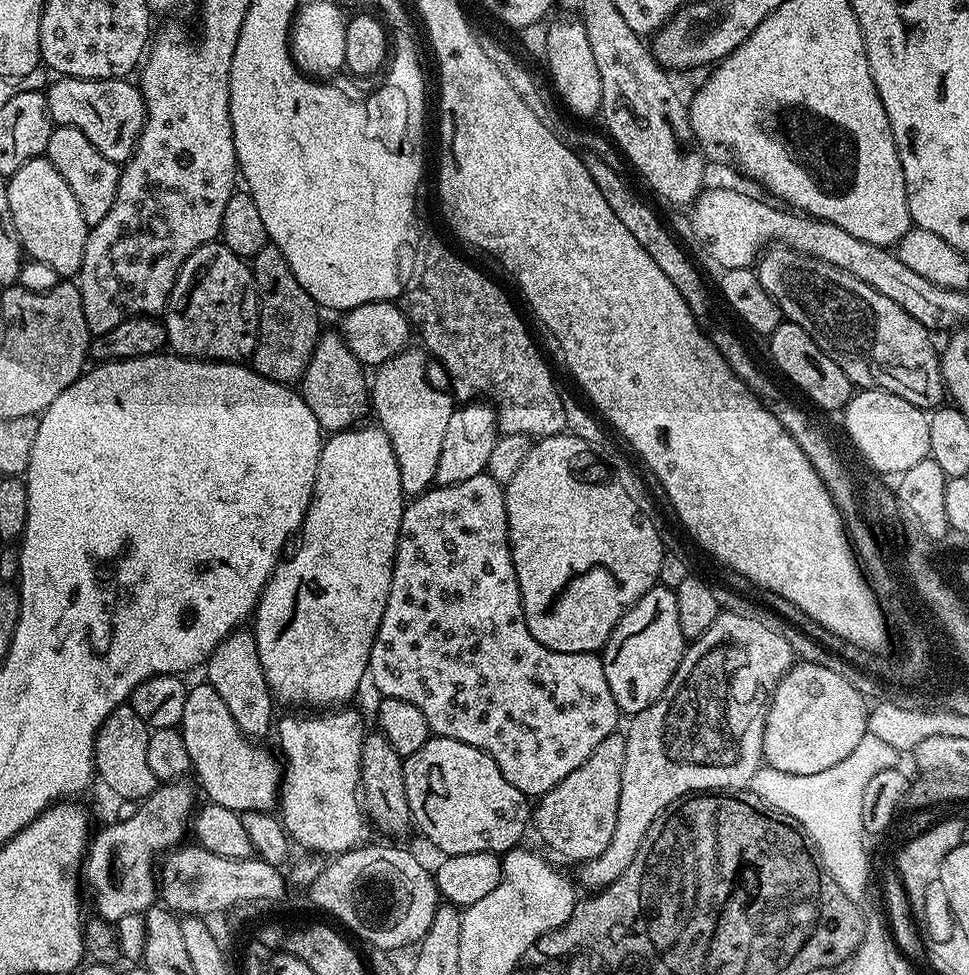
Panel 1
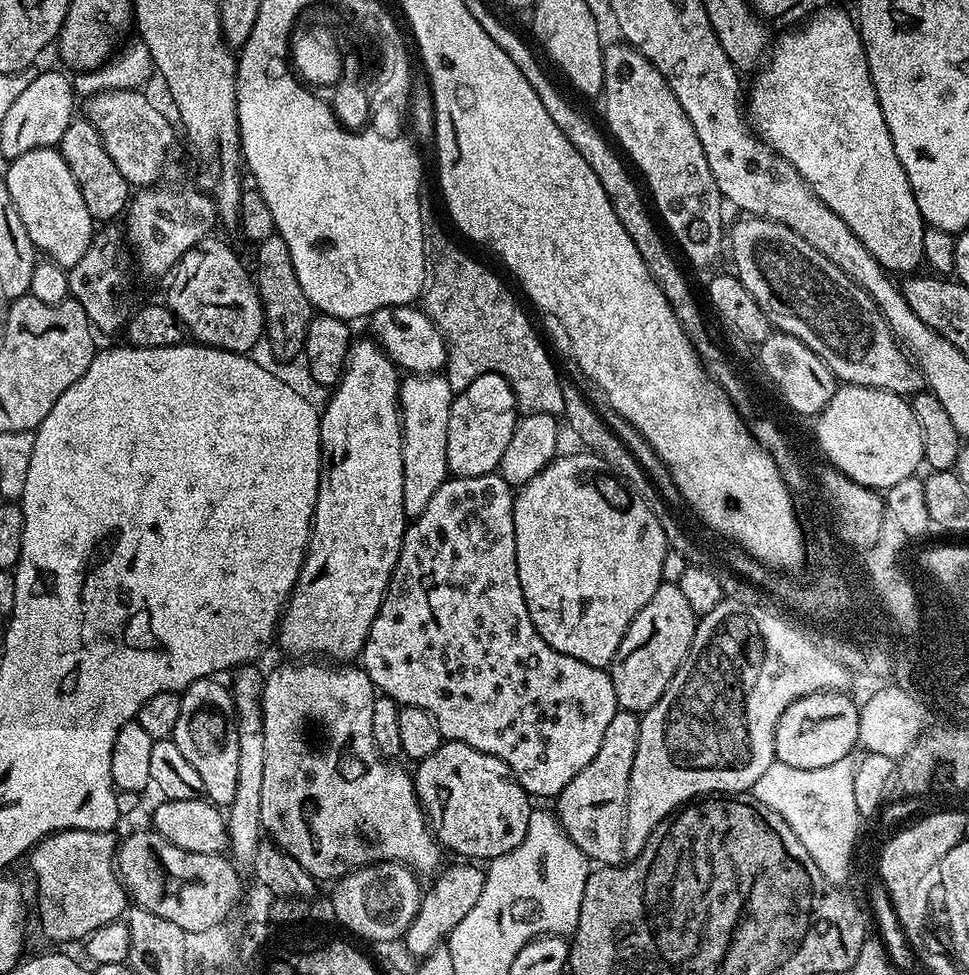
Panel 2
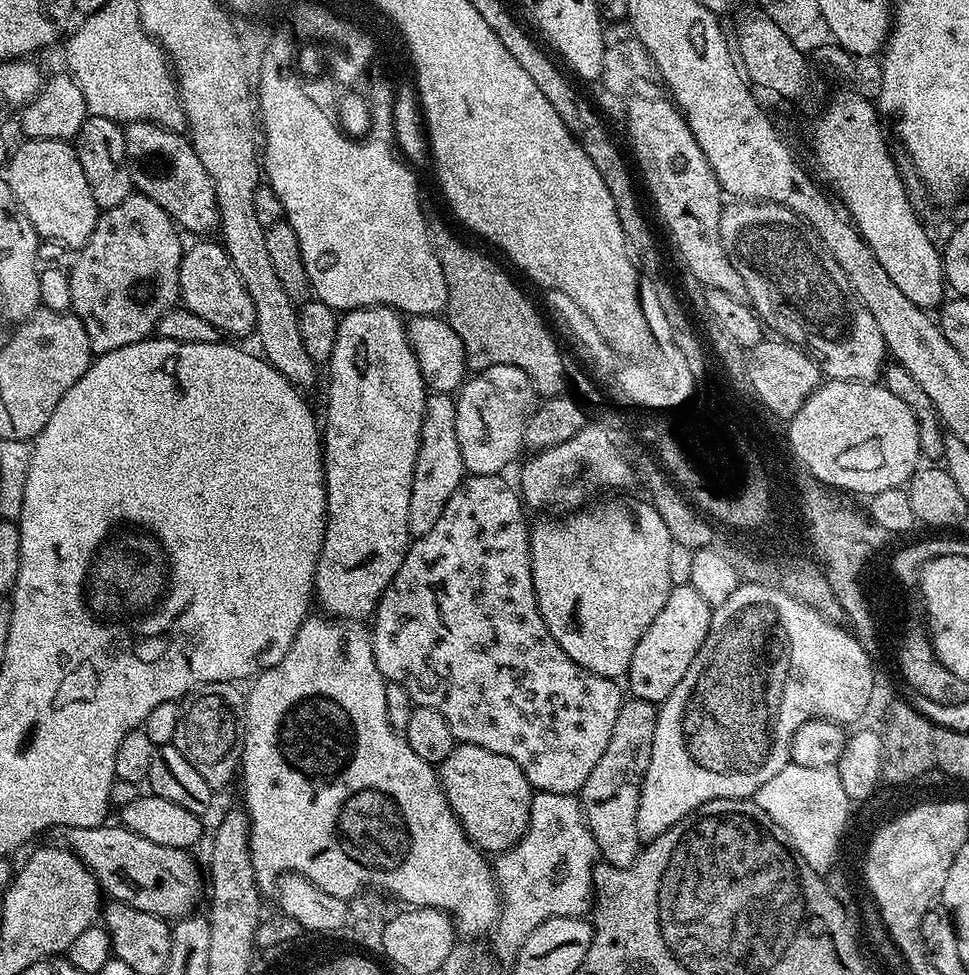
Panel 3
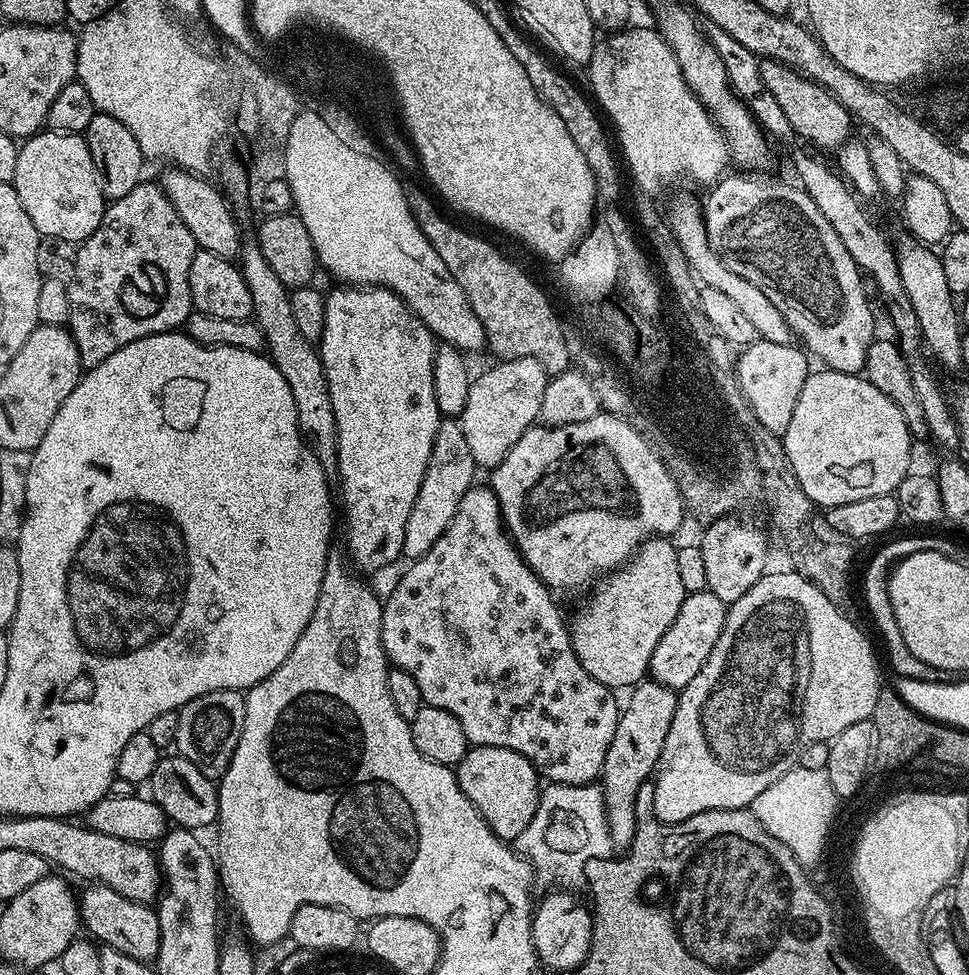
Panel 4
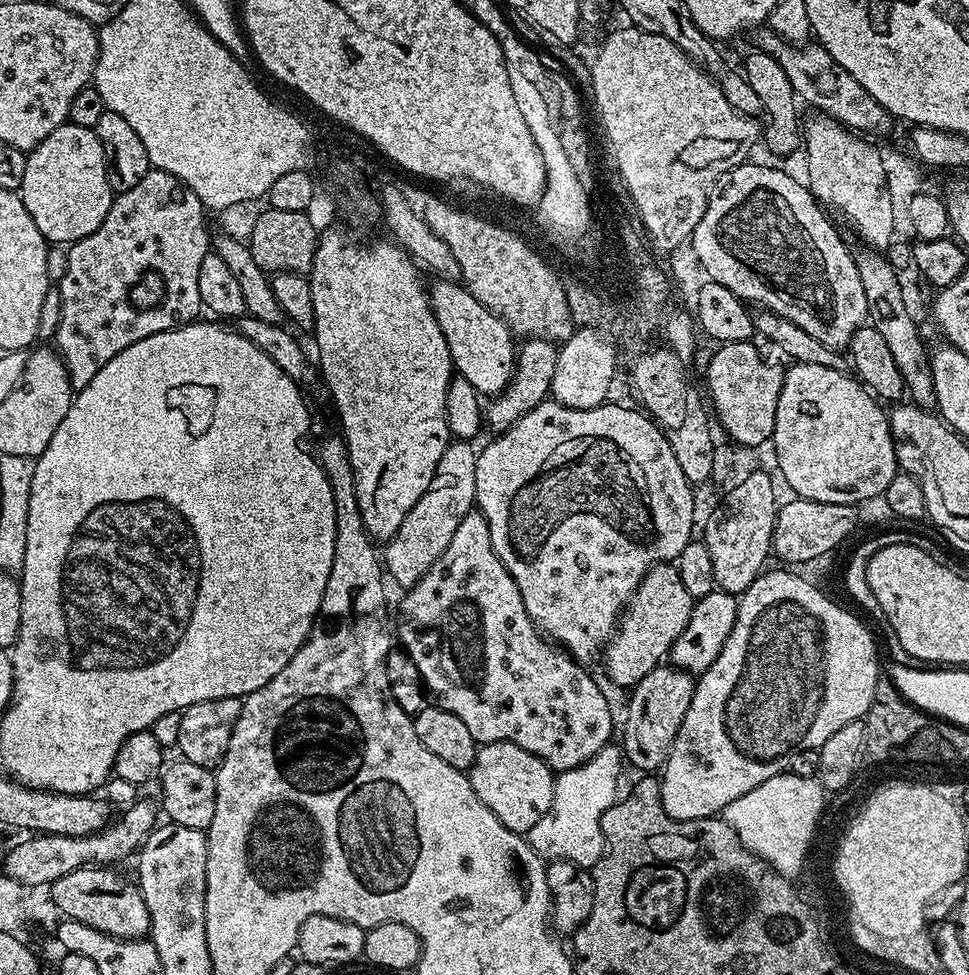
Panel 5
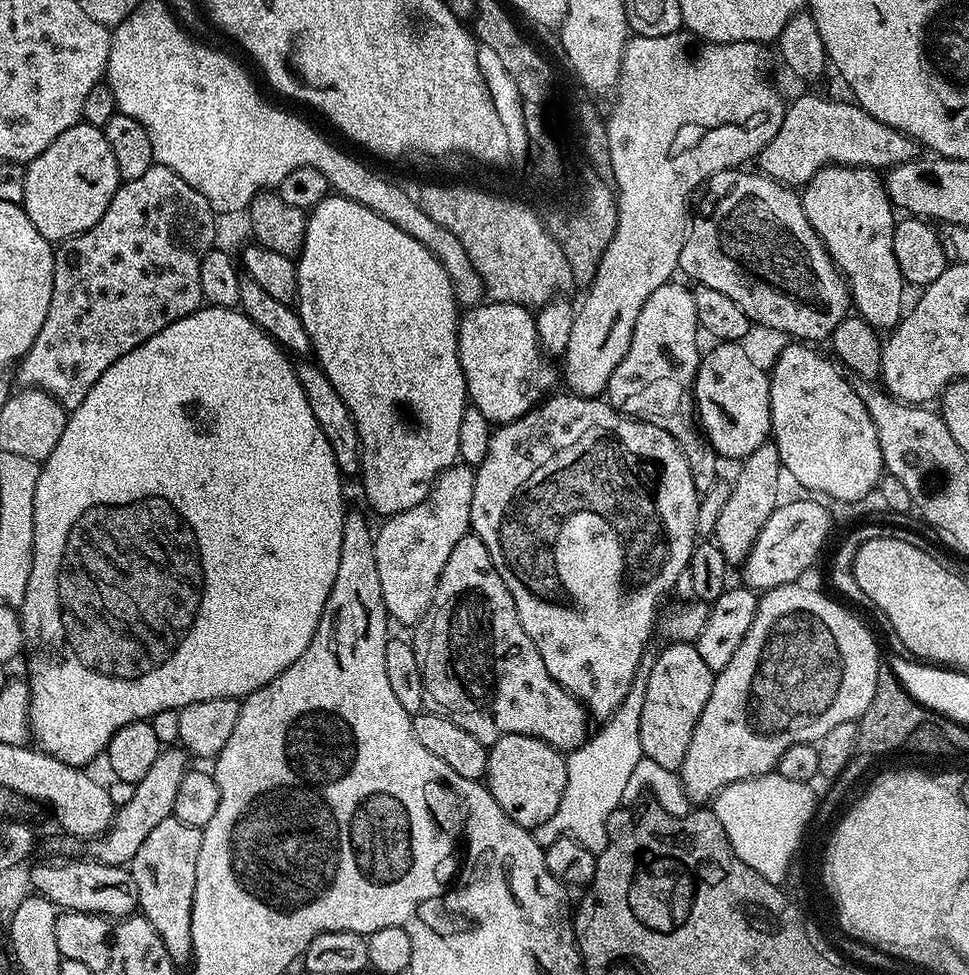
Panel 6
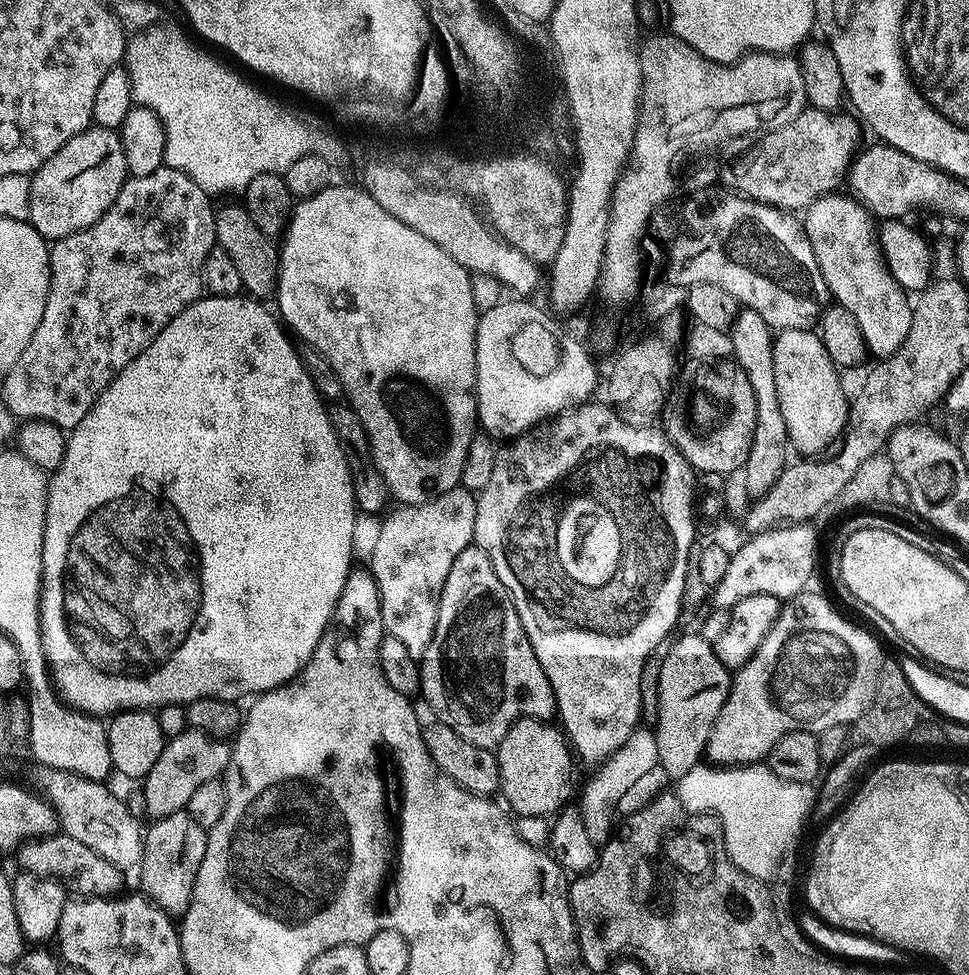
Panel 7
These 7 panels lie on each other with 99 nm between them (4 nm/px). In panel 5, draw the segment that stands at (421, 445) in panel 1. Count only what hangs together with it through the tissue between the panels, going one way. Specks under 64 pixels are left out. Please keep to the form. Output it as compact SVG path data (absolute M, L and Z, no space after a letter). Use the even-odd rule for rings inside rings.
M453 439L442 450L442 458L438 458L438 466L426 494L414 502L410 514L402 518L402 526L393 534L382 548L382 567L396 584L401 584L401 589L413 588L438 562L442 550L450 546L450 538L454 538L454 530L462 523L462 518L473 511L476 502L476 473L477 449L467 440Z

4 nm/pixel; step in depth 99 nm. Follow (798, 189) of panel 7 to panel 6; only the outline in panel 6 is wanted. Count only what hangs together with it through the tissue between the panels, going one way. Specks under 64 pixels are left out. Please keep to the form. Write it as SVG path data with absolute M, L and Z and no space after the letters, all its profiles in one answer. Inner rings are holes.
M800 96L793 104L791 101L784 109L782 126L778 126L778 134L774 134L774 138L770 138L768 145L760 152L759 171L785 186L803 186L808 184L810 178L814 178L818 170L823 168L833 166L863 168L867 166L873 170L881 170L880 168L889 170L895 168L897 164L917 159L918 145L911 136L906 136L878 122L878 118L871 116L859 104L845 100L827 100L824 96Z

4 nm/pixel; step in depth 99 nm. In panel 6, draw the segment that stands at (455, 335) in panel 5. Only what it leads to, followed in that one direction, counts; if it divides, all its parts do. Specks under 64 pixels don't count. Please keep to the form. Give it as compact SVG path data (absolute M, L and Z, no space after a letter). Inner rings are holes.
M485 302L467 309L459 317L456 337L468 399L493 425L519 419L553 391L558 368L540 351L535 315L523 304Z

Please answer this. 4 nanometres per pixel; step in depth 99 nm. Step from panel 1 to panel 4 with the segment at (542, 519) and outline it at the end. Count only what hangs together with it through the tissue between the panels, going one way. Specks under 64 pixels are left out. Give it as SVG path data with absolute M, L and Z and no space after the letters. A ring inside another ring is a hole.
M653 538L640 545L627 564L607 573L595 585L592 597L570 616L572 649L590 674L602 686L631 689L649 675L654 646L678 618L685 598L678 571L677 545L668 538Z

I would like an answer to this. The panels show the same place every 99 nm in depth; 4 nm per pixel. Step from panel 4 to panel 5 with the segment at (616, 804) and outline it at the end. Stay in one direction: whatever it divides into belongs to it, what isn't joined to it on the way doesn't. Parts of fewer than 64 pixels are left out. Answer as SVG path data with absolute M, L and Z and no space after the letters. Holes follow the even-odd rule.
M661 666L650 670L646 678L632 685L628 713L624 716L624 748L622 744L627 763L629 760L634 767L641 768L639 771L644 774L663 769L674 746L678 726L682 726L682 718L686 718L686 710L690 710L690 698L694 698L695 689L693 673L683 672L675 666Z

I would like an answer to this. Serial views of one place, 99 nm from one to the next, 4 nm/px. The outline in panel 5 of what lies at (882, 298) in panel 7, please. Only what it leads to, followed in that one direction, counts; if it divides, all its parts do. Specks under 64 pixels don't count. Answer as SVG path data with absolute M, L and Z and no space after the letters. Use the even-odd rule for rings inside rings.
M816 114L802 128L802 152L808 155L806 183L812 196L829 213L841 216L872 250L884 250L896 236L893 203L887 189L881 149L867 144L851 128L839 124L833 116Z

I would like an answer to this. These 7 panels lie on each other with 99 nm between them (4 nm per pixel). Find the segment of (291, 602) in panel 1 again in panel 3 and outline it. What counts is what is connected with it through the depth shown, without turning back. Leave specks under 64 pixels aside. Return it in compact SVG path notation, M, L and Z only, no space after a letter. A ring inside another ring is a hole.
M353 308L352 311L343 313L336 325L334 350L328 359L326 371L328 371L328 413L325 414L324 420L322 416L322 451L324 453L324 489L328 503L328 522L324 525L324 545L320 551L320 560L316 563L314 596L318 601L318 608L320 604L319 611L321 613L341 622L364 622L364 619L367 621L375 613L380 595L388 589L394 574L398 574L398 566L402 566L402 558L408 552L410 486L414 478L414 462L420 445L420 427L424 417L426 385L422 370L414 358L414 350L408 341L405 321L402 319L401 313L394 308Z

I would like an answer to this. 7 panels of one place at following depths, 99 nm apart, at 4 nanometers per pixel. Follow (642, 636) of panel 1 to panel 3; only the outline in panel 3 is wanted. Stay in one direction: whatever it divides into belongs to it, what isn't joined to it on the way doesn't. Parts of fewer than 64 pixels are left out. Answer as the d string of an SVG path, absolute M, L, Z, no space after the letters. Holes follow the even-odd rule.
M677 584L673 587L672 593L666 598L666 606L658 610L654 622L646 626L638 646L634 646L626 681L628 680L628 688L632 691L629 693L635 699L648 700L651 704L659 705L670 694L670 690L674 690L674 686L682 682L686 670L690 670L690 662L694 662L694 654L698 654L702 642L706 642L706 634L710 630L712 621L712 609L713 605L708 604L706 598L702 598L702 594L698 594L698 590L694 590L692 584Z

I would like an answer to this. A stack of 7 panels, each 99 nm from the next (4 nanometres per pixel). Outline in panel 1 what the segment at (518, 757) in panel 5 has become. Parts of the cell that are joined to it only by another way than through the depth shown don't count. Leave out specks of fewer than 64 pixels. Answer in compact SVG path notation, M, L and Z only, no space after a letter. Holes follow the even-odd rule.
M433 735L418 750L414 750L414 754L406 757L404 762L404 785L406 786L406 798L408 805L412 811L412 824L420 827L420 832L440 851L444 856L457 856L458 854L478 854L479 852L495 852L503 854L509 852L510 849L517 847L521 843L520 840L524 836L524 831L530 828L530 800L525 796L522 790L518 790L518 786L510 786L510 782L506 782L506 778L502 774L502 770L498 770L498 766L494 762L494 758L490 758L490 754L486 754L482 750L478 750L474 746L466 746L462 742L458 742L454 738L446 738L445 736Z

